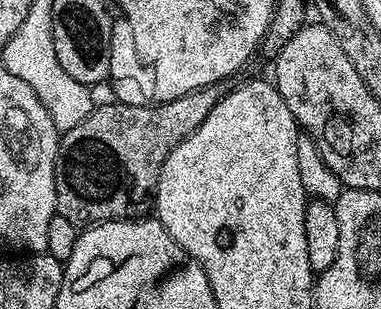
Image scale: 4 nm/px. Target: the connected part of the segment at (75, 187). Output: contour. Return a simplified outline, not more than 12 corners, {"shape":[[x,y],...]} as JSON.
{"shape":[[219,84],[98,106],[63,130],[56,211],[78,227],[147,214],[166,155]]}

